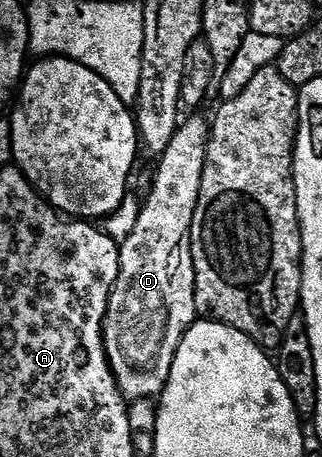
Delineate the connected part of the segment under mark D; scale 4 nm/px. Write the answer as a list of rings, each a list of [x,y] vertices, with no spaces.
[[[193,115],[190,121],[182,120],[178,124],[171,143],[167,143],[167,151],[160,154],[157,174],[153,177],[153,186],[149,189],[149,198],[133,225],[126,241],[120,242],[121,266],[119,279],[115,279],[115,287],[109,296],[109,306],[105,316],[103,339],[105,354],[113,372],[121,395],[126,399],[132,397],[156,398],[165,390],[167,379],[171,375],[171,363],[175,363],[175,351],[179,351],[179,343],[194,321],[198,320],[195,303],[195,263],[189,246],[191,223],[195,215],[195,203],[199,203],[199,187],[203,179],[205,152],[209,146],[208,120]]]

